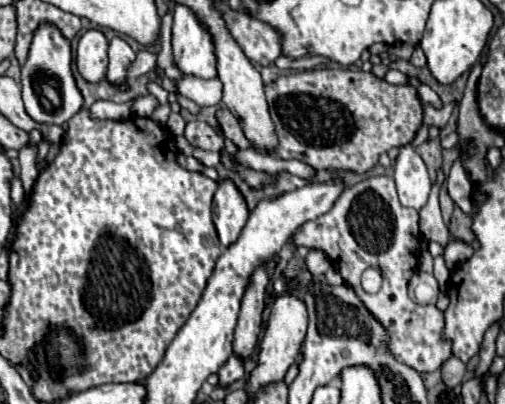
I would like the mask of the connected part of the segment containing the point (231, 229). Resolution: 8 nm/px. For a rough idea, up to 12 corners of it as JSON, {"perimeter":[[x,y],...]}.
{"perimeter":[[218,182],[212,220],[222,246],[238,240],[248,206],[236,184]]}

